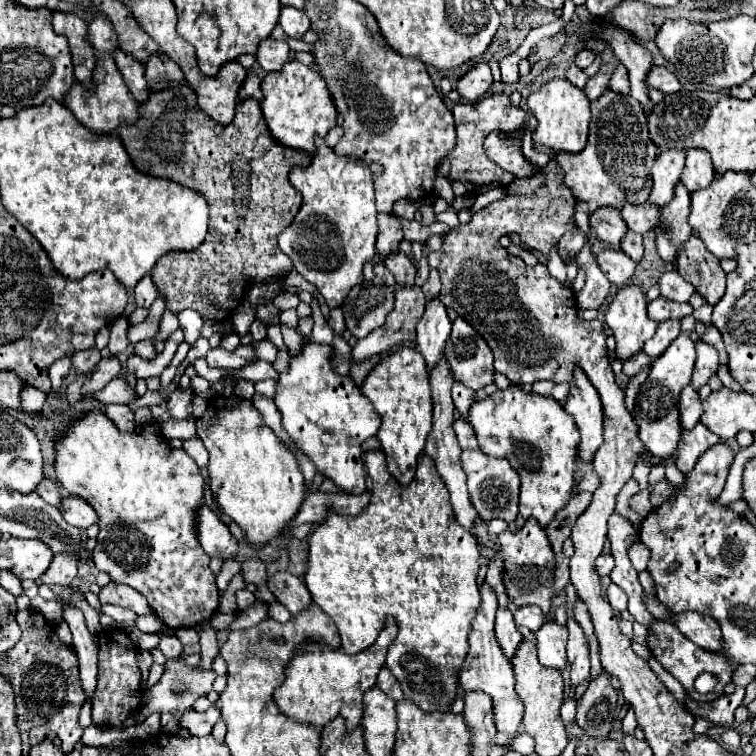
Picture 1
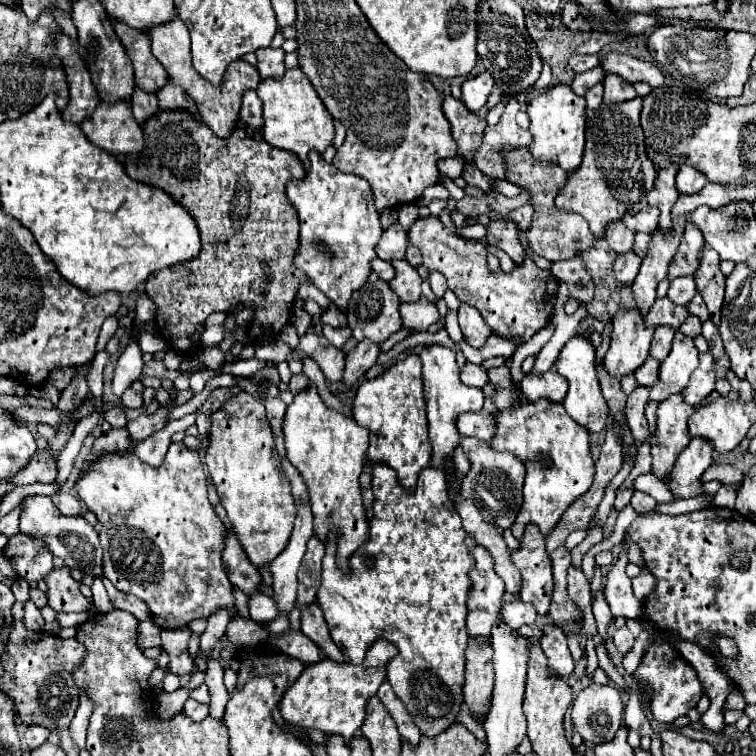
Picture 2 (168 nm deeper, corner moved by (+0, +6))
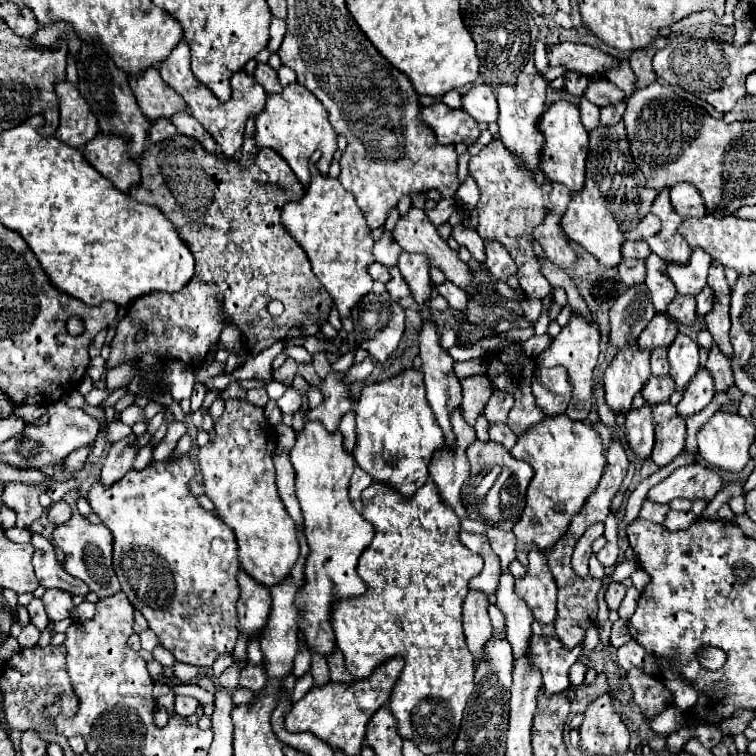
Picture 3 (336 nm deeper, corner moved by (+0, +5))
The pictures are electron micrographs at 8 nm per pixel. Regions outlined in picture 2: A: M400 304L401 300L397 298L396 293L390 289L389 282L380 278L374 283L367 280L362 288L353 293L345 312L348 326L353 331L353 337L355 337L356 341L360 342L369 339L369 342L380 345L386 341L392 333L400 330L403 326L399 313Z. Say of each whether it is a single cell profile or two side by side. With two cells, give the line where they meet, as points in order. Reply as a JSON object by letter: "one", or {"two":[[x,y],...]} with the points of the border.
{"A":"one"}

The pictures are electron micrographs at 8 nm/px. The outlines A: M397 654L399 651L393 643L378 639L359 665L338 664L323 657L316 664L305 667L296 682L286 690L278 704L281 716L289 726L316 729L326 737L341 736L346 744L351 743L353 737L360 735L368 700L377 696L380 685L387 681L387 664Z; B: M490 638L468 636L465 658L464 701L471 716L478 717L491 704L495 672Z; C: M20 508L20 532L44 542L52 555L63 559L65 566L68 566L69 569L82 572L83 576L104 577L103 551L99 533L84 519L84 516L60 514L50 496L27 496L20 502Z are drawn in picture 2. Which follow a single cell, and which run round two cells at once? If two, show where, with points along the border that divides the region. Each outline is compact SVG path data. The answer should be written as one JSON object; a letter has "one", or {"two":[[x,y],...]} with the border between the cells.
{"A":"one","B":"one","C":"one"}

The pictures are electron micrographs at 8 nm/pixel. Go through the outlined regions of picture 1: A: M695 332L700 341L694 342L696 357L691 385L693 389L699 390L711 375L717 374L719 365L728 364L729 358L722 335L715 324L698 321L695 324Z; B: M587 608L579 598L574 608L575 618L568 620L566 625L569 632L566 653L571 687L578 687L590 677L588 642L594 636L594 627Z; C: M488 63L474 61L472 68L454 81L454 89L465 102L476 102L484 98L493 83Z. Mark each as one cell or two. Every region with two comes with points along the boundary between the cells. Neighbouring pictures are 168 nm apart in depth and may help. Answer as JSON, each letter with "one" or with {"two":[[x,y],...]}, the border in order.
{"A":{"two":[[700,340],[709,342],[715,348],[719,364]]},"B":{"two":[[574,618],[580,625],[587,643]]},"C":"one"}

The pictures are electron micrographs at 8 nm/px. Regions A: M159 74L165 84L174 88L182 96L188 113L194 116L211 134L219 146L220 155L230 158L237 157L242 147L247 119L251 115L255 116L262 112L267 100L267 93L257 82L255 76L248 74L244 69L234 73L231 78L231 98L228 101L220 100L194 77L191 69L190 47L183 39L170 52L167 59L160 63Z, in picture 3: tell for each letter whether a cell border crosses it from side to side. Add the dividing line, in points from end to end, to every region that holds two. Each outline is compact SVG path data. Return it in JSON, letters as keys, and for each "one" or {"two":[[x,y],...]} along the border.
{"A":"one"}

